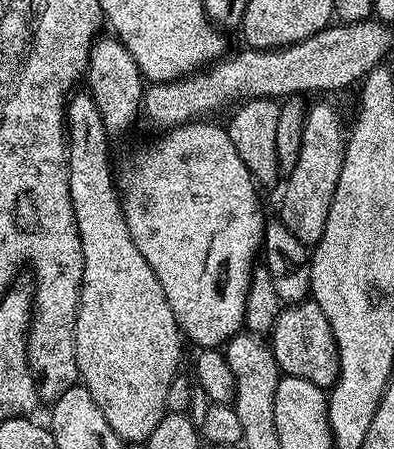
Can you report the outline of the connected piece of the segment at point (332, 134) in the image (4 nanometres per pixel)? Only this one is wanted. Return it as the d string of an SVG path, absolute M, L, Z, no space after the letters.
M310 104L303 123L303 147L299 147L299 163L295 171L284 178L285 194L281 197L279 219L304 245L317 244L327 227L327 215L331 211L331 199L339 183L339 171L345 158L346 130L341 130L341 117L329 105Z

